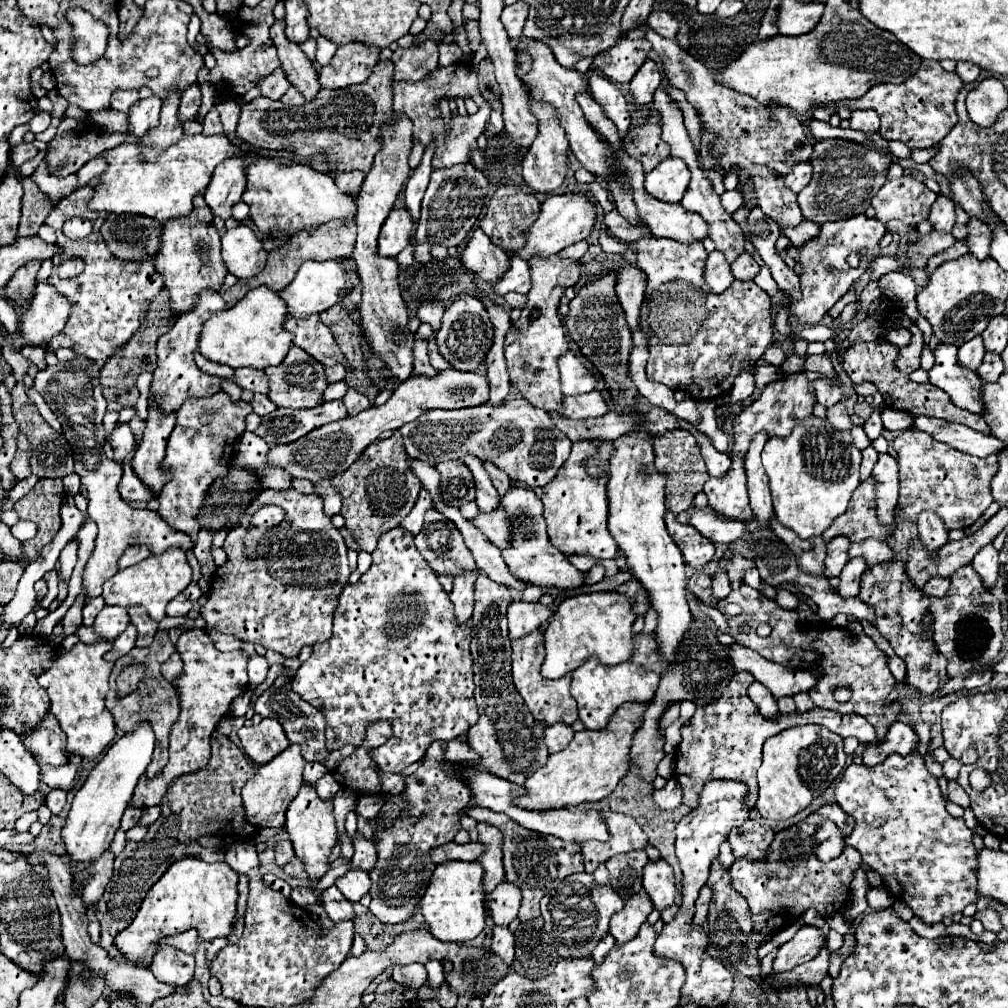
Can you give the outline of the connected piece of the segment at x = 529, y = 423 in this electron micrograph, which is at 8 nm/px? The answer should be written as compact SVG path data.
M522 397L506 401L502 405L484 403L484 405L466 407L466 409L446 409L446 411L444 409L428 409L416 421L410 421L404 427L400 427L400 433L404 439L406 453L412 459L428 461L434 465L434 463L440 463L446 459L458 459L460 453L474 453L482 461L484 459L492 461L496 467L500 467L504 473L508 473L512 481L526 483L528 487L544 487L548 481L552 481L556 477L560 465L566 461L570 447L572 447L570 439L554 427L548 413L544 409L536 409Z

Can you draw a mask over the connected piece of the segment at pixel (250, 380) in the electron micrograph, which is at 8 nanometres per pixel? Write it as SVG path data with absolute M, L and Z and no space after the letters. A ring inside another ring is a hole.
M234 369L234 379L242 389L248 391L258 391L258 393L268 393L268 377L264 371L258 369Z

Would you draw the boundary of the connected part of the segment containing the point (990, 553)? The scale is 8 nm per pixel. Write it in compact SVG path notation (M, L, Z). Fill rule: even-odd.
M992 545L982 547L976 553L972 565L974 565L976 573L982 577L984 587L990 589L996 583L996 577L998 577L998 551Z

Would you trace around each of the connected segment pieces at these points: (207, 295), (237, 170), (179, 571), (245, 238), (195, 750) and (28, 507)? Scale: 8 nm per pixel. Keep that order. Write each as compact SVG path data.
M204 291L204 293L200 293L194 309L190 313L180 315L178 321L174 323L174 327L164 337L160 337L160 341L158 341L158 367L154 371L150 395L156 399L156 403L162 411L166 411L166 413L176 411L184 403L186 397L206 397L206 395L214 395L216 391L220 391L220 379L210 377L208 373L200 371L198 365L194 363L194 351L198 349L198 335L200 335L202 325L210 319L212 313L220 313L224 309L228 309L228 305L224 303L220 293Z
M228 159L216 167L212 181L204 193L204 199L212 213L232 213L232 205L242 199L246 189L246 173L240 159Z
M168 549L168 553L152 555L142 563L118 571L104 583L102 597L108 605L118 605L124 609L144 607L154 621L162 621L166 617L166 605L190 585L190 575L192 569L186 561L186 553L182 549Z
M240 223L238 227L224 233L222 259L228 267L228 273L236 275L238 279L250 279L264 269L266 251L254 231L248 225Z
M186 629L180 635L180 639L178 639L178 651L180 651L182 661L184 661L184 671L182 671L182 675L176 681L176 687L178 687L178 693L180 693L180 717L178 717L178 721L170 729L170 761L162 769L162 773L158 773L154 779L144 781L144 777L142 777L138 781L136 793L134 793L132 801L130 801L132 807L152 807L152 805L158 805L174 777L180 777L184 773L192 773L192 771L204 767L210 761L210 735L212 735L212 731L216 729L218 721L230 711L232 699L238 697L240 693L244 693L246 687L248 687L248 671L246 671L248 659L250 659L248 653L244 653L244 651L234 651L234 653L218 651L216 645L212 643L212 639L202 629Z
M61 478L40 479L30 493L14 505L21 520L30 520L38 526L34 539L23 542L26 562L40 557L42 545L52 541L61 527L60 508L66 499Z

